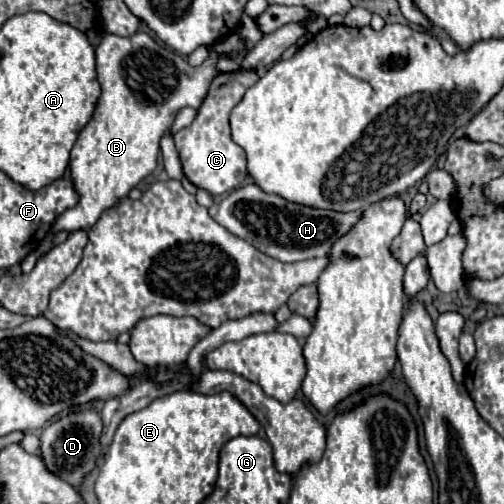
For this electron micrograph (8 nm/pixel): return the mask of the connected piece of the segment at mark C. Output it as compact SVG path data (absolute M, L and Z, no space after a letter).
M230 71L230 73L220 73L212 79L212 85L208 89L208 95L198 109L196 119L192 125L180 129L174 133L174 143L180 153L180 163L184 169L184 175L188 177L190 183L194 183L200 189L206 189L210 195L224 195L238 187L248 171L246 171L246 155L240 145L236 145L230 137L230 125L228 117L232 107L244 97L246 89L252 87L258 81L256 71Z

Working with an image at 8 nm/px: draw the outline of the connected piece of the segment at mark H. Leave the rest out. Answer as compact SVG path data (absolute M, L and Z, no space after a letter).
M244 185L240 189L234 189L220 203L214 203L210 207L210 215L212 219L216 219L216 223L252 243L258 251L282 263L296 263L328 255L332 243L358 221L360 211L336 213L326 209L312 209L290 203L278 195L268 195L258 185Z

